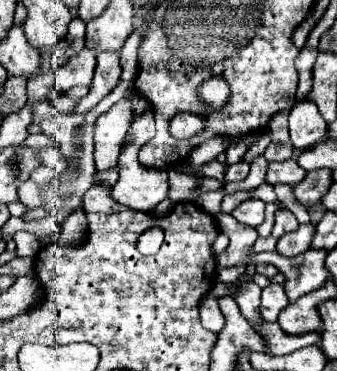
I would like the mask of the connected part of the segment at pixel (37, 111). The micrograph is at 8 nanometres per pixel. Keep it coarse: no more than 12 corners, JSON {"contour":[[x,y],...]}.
{"contour":[[121,81],[87,113],[37,103],[33,123],[65,161],[57,187],[39,185],[57,223],[81,207],[95,183],[95,121],[133,95]]}

